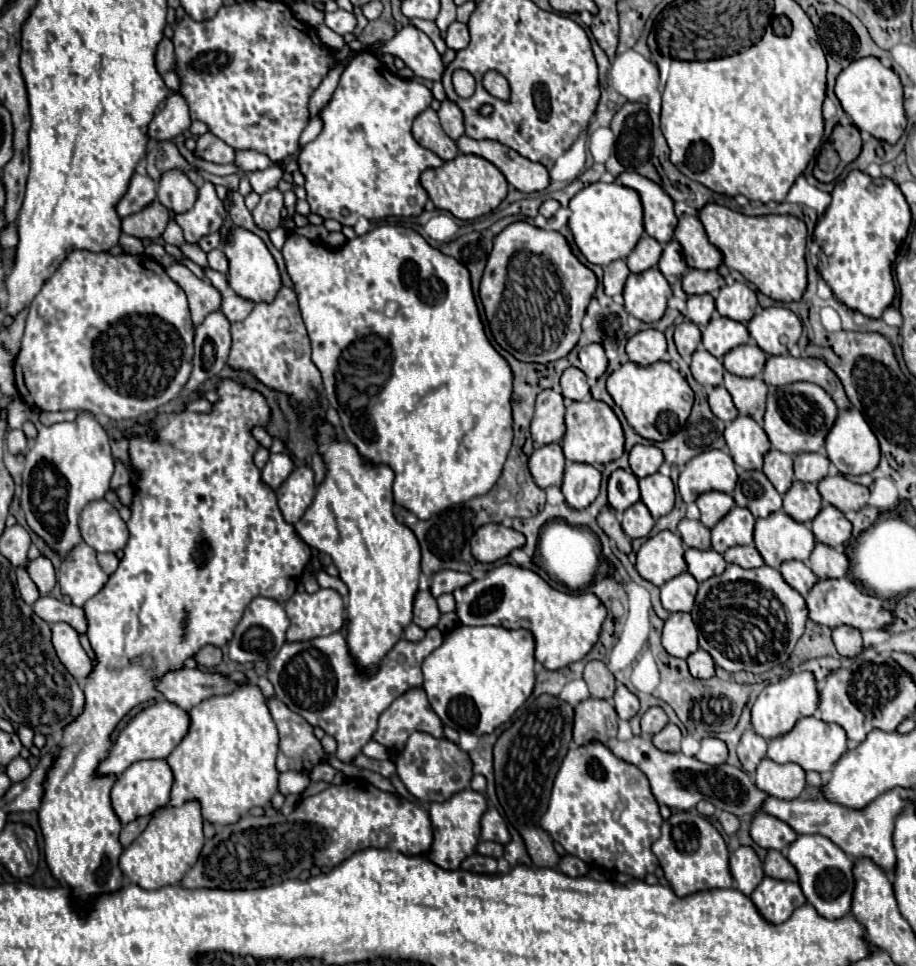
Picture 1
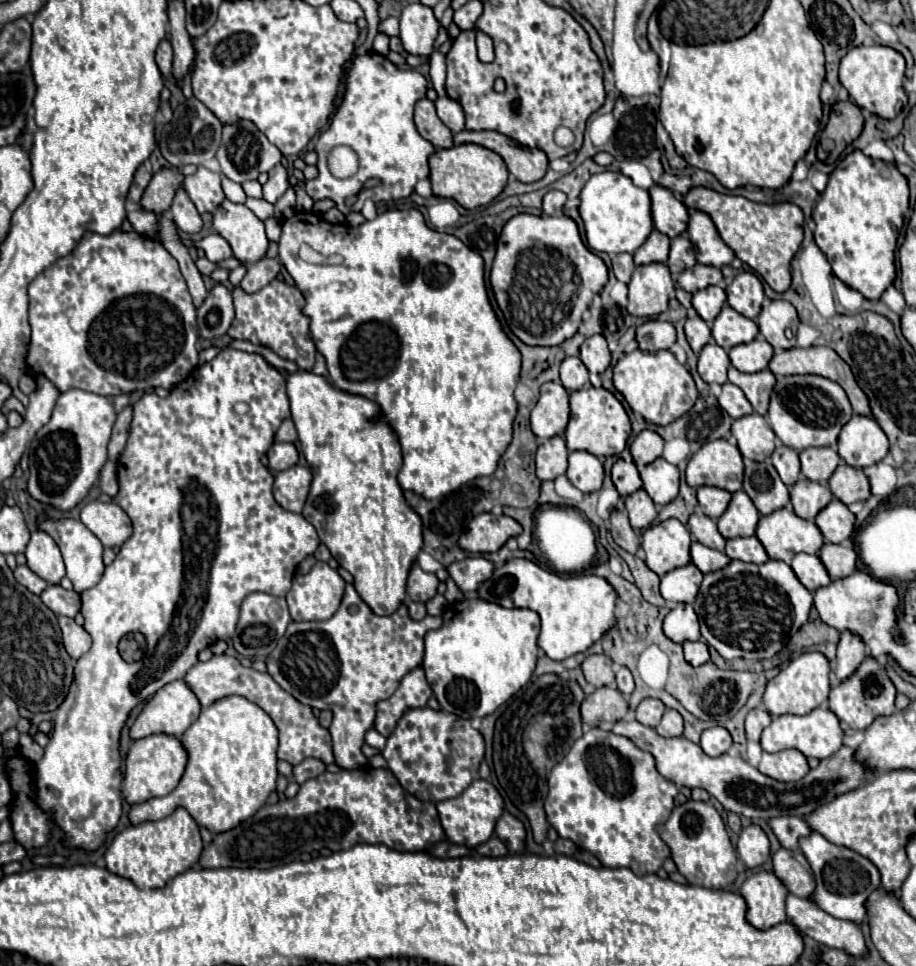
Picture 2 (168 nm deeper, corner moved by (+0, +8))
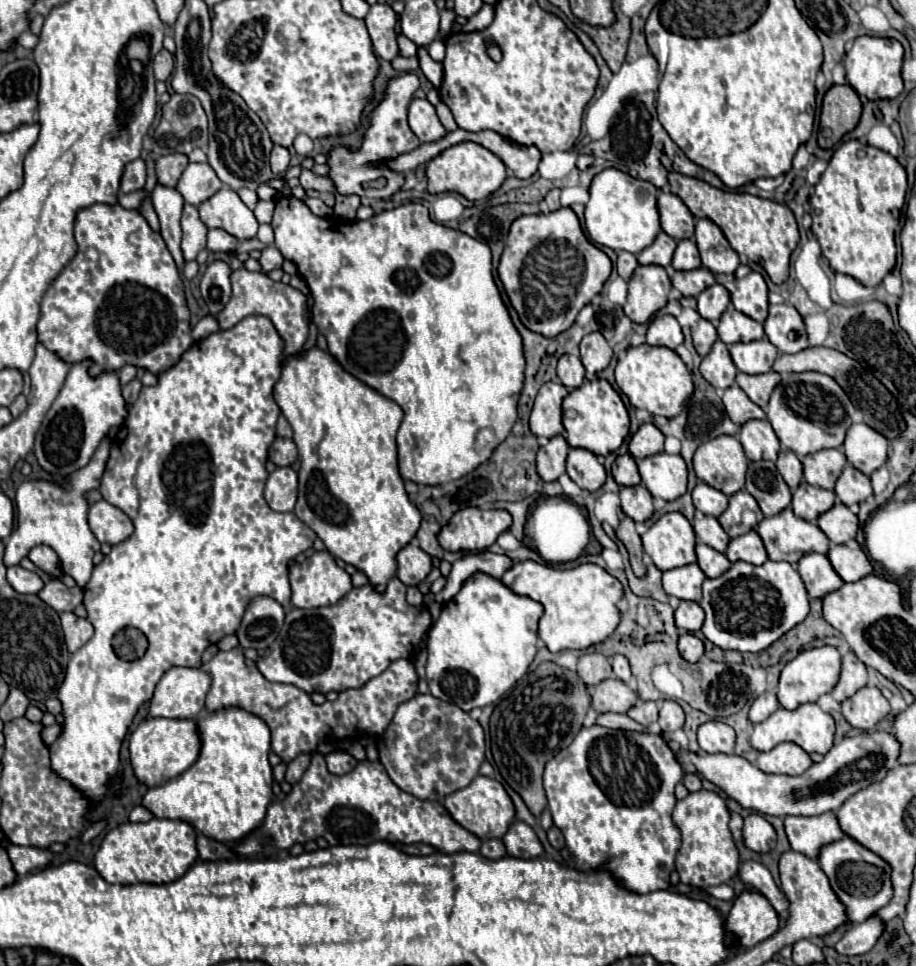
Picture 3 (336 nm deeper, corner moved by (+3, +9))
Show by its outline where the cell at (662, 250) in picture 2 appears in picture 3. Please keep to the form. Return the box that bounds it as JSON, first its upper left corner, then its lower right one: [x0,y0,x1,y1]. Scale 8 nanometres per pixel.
[638,231,676,267]

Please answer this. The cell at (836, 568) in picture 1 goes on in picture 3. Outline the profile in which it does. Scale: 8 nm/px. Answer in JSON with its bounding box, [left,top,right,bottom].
[826,543,872,583]

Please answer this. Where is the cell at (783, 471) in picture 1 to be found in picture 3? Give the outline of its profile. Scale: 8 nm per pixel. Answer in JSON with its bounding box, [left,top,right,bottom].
[776,447,802,491]

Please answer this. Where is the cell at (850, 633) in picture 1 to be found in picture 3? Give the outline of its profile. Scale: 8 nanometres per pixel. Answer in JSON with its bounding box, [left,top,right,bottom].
[832,651,868,703]

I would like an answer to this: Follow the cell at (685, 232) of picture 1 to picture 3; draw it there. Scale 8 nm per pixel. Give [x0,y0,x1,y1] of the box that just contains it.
[694,219,740,273]

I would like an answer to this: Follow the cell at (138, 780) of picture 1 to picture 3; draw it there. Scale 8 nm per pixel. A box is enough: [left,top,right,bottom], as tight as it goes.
[130,717,200,787]

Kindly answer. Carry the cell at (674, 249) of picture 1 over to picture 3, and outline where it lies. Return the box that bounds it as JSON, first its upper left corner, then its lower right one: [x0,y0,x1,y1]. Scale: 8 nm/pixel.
[672,239,700,271]

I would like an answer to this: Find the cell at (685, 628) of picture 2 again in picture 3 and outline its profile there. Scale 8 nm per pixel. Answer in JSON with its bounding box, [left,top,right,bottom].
[674,601,704,631]

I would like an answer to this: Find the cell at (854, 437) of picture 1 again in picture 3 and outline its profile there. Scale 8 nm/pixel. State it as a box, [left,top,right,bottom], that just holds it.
[842,423,888,475]

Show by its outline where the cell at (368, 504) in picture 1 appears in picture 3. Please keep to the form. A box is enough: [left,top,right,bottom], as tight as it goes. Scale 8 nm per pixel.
[274,347,422,593]

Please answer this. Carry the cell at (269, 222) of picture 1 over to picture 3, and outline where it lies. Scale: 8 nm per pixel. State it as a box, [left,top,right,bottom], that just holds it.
[270,145,290,175]

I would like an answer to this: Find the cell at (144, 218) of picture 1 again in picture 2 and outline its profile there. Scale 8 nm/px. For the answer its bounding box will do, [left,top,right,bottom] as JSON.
[141,168,183,214]

